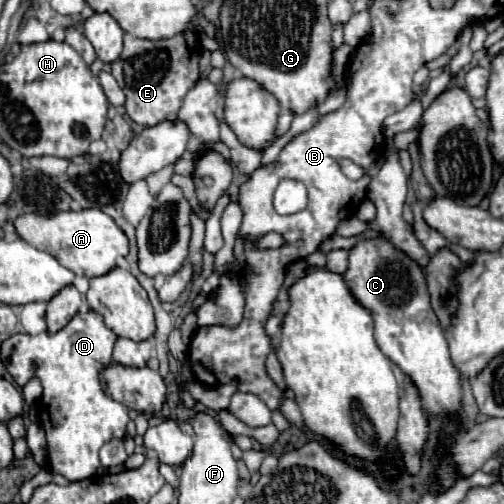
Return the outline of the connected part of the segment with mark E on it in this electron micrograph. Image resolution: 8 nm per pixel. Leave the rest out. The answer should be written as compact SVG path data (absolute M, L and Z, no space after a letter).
M124 34L124 50L112 64L112 76L126 94L124 108L128 116L142 128L150 128L166 120L178 120L178 110L186 92L200 78L198 60L200 48L190 48L184 34L176 34L166 40L142 40L132 34Z

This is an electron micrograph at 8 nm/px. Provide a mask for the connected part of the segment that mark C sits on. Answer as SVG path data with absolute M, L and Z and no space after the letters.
M382 236L358 240L348 252L350 258L344 282L356 300L372 312L374 338L380 350L412 378L428 414L458 412L462 380L450 360L444 330L430 308L430 294L422 266Z

